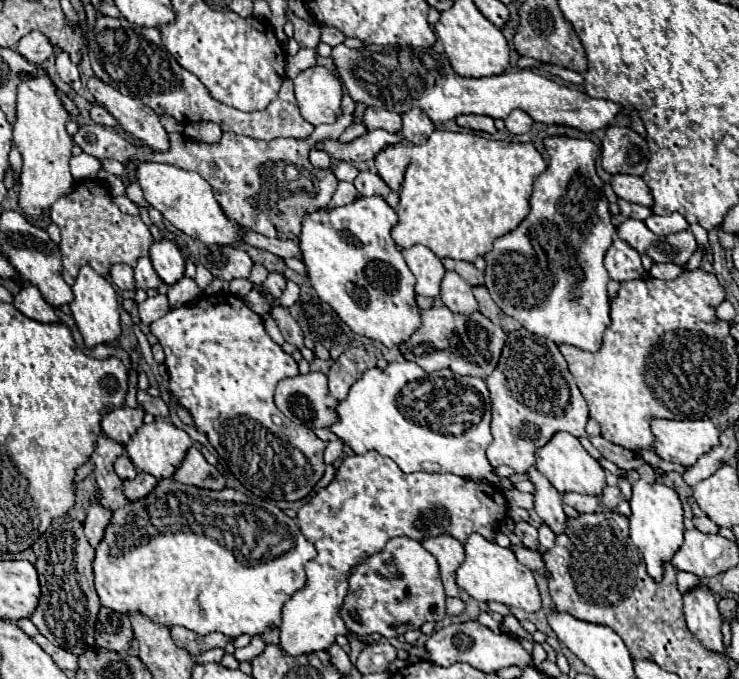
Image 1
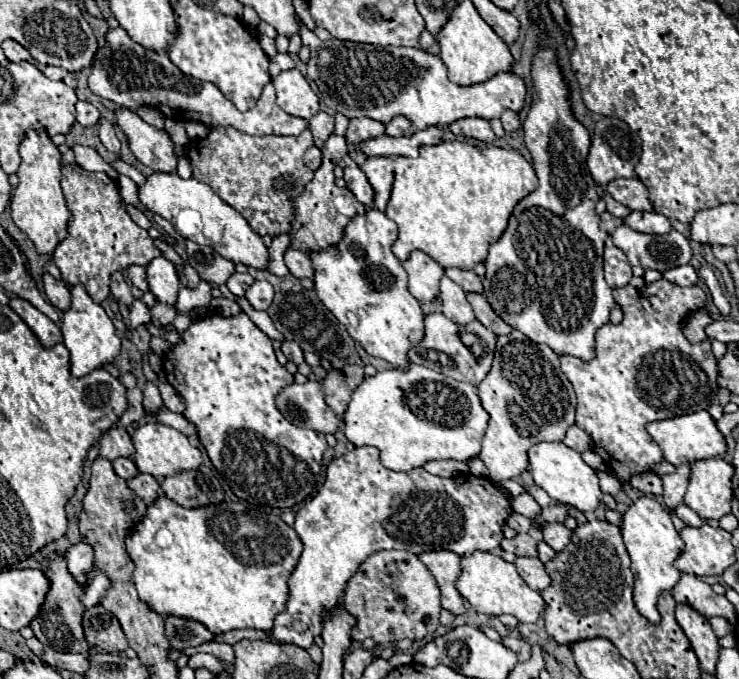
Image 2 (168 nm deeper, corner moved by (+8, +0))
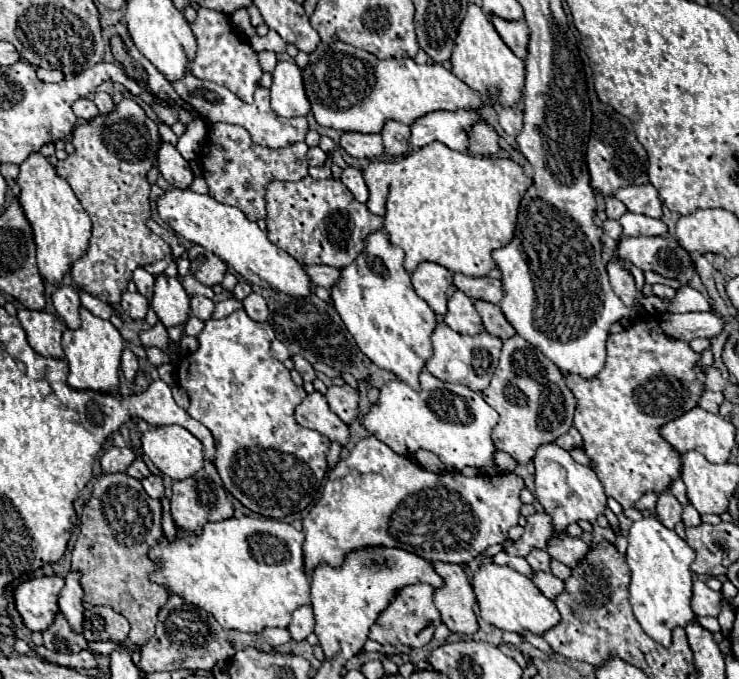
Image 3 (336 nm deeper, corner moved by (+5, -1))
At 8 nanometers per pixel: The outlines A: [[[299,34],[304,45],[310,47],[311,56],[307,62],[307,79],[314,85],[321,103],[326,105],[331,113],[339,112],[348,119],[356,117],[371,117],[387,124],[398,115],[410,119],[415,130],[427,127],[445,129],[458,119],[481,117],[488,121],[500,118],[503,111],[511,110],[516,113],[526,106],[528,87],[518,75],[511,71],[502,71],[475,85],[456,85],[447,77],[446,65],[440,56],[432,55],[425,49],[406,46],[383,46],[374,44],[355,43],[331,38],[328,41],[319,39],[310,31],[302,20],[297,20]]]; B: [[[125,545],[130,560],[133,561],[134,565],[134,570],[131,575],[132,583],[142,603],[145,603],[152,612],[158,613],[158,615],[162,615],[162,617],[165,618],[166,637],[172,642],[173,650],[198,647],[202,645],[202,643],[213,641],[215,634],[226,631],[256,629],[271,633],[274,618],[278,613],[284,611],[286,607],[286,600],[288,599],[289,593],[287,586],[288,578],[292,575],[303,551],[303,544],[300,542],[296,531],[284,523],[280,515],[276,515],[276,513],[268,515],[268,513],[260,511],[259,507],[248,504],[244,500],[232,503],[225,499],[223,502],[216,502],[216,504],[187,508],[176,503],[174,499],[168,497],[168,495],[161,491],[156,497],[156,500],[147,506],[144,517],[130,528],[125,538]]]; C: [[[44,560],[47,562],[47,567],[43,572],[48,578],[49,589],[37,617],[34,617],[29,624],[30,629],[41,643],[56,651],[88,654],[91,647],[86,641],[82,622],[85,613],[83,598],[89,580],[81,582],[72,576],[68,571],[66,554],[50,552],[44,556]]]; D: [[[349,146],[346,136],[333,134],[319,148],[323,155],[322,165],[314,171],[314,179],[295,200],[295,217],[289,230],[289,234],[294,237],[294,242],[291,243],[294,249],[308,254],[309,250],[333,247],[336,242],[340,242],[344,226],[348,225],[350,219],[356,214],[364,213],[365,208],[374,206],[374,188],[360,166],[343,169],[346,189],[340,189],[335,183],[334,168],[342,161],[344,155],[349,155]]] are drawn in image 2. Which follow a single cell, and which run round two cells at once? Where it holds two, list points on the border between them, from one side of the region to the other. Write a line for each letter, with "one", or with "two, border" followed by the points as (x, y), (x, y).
A: one
B: two, border (165, 618), (168, 615), (175, 615), (195, 620), (214, 634)
C: one
D: two, border (346, 189), (355, 197), (365, 207)

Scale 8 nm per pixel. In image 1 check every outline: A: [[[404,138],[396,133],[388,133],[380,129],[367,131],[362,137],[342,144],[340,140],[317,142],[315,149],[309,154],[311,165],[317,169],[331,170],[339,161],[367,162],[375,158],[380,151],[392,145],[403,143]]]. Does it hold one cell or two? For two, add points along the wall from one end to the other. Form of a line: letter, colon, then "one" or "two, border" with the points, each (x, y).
A: two, border (315, 149), (321, 148), (334, 162)

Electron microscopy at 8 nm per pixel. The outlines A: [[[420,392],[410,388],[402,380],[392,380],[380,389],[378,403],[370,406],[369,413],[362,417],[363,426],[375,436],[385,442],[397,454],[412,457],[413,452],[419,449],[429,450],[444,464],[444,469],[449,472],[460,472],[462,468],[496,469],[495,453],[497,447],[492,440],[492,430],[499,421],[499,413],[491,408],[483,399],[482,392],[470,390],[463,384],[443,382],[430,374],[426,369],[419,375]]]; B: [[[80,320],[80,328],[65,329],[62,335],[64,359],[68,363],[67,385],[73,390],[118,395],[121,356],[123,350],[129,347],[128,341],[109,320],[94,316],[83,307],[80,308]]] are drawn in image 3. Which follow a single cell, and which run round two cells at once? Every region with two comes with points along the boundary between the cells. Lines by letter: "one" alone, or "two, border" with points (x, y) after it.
A: one
B: one

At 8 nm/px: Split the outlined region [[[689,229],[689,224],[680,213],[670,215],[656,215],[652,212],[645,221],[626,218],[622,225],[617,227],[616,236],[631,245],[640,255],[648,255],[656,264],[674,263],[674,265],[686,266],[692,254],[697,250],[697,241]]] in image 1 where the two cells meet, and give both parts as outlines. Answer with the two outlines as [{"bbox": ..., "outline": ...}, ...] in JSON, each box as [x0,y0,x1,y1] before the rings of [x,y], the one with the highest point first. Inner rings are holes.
[{"bbox":[644,212,689,235],"outline":[[[652,212],[650,217],[644,221],[646,227],[656,233],[656,235],[668,235],[669,233],[677,233],[689,229],[689,224],[680,213],[670,213],[670,215],[656,215]]]},{"bbox":[616,218,699,268],"outline":[[[626,218],[617,227],[616,236],[631,245],[638,254],[648,255],[656,264],[674,263],[683,268],[699,248],[692,233],[690,229],[684,229],[668,235],[656,235],[644,221]]]}]

